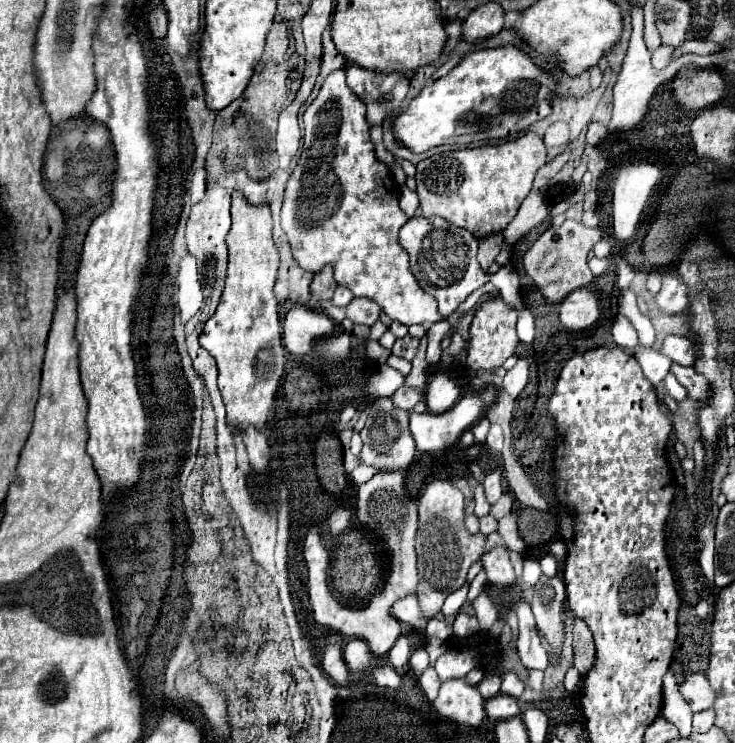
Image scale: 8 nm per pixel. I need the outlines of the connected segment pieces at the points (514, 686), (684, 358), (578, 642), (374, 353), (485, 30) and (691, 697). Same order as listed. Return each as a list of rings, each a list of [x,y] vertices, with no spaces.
[[[505,673],[503,675],[503,683],[501,683],[501,695],[509,695],[519,699],[523,693],[523,683],[515,673]]]
[[[677,335],[665,337],[659,353],[669,357],[673,363],[679,363],[679,365],[691,365],[695,361],[693,341],[689,341],[689,337],[677,337]]]
[[[573,617],[573,667],[579,673],[587,673],[593,665],[593,653],[595,645],[589,627],[585,625],[585,621]]]
[[[367,341],[367,345],[365,345],[365,353],[367,353],[367,357],[369,359],[373,359],[373,361],[377,361],[377,363],[385,363],[385,359],[387,359],[387,355],[391,353],[391,351],[387,351],[385,347],[381,347],[379,345],[379,341]]]
[[[489,1],[471,11],[463,23],[463,37],[469,43],[475,43],[485,37],[493,37],[503,29],[503,7],[495,1]]]
[[[693,673],[691,677],[687,677],[687,681],[679,685],[679,691],[691,703],[693,711],[709,709],[715,703],[715,691],[705,673]]]

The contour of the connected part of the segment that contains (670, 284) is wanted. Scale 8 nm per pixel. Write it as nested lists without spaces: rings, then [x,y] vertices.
[[[675,275],[665,277],[661,291],[657,295],[653,295],[653,303],[665,315],[675,315],[679,311],[685,311],[689,307],[689,299],[687,299],[683,281],[679,281],[679,277],[675,277]]]

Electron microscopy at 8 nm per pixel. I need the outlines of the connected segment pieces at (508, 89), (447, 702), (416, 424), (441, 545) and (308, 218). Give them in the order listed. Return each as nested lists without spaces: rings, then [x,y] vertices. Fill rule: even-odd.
[[[519,47],[477,49],[411,101],[407,111],[395,119],[393,133],[413,153],[423,153],[437,145],[509,139],[551,115],[551,95],[557,93],[557,87],[559,83]]]
[[[453,679],[441,685],[433,709],[441,719],[449,719],[457,725],[479,727],[485,713],[485,701],[475,685],[469,685],[465,679]]]
[[[487,385],[483,389],[475,389],[471,393],[465,393],[457,403],[455,407],[451,407],[449,411],[443,413],[443,419],[439,415],[433,415],[433,413],[415,413],[411,411],[411,435],[417,443],[417,449],[419,451],[425,451],[425,453],[439,453],[447,447],[451,447],[469,427],[473,427],[479,419],[485,417],[485,413],[497,403],[497,397],[499,397],[499,391],[493,387],[493,385]]]
[[[461,477],[435,479],[423,489],[419,497],[419,533],[417,533],[419,595],[417,597],[421,613],[425,617],[433,617],[441,611],[445,597],[465,583],[471,563],[475,563],[485,549],[487,536],[481,533],[471,535],[463,525],[463,517],[473,513],[473,501],[473,491],[468,481]]]
[[[343,69],[325,79],[317,99],[307,107],[303,123],[305,143],[301,159],[287,181],[281,209],[281,227],[287,233],[293,259],[309,273],[319,273],[325,265],[331,265],[337,285],[351,289],[355,297],[373,299],[393,321],[407,327],[419,323],[429,329],[435,323],[435,301],[419,287],[411,273],[409,253],[401,249],[399,243],[399,229],[409,217],[399,209],[397,183],[391,179],[389,167],[375,155],[375,147],[369,139],[369,125],[365,121],[365,105],[347,87]]]

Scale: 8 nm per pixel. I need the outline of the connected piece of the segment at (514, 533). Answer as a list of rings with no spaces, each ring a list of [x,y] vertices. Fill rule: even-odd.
[[[511,513],[511,515],[505,515],[501,521],[499,521],[499,535],[503,537],[505,545],[515,551],[517,555],[523,555],[525,549],[527,549],[527,543],[521,539],[519,535],[519,529],[517,529],[517,517]]]

